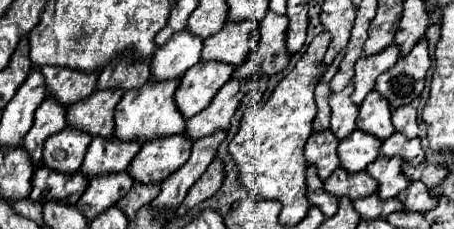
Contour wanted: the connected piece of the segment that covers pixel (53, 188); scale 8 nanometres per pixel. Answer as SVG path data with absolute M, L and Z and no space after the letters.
M41 167L33 175L33 191L29 195L29 201L59 201L65 205L75 205L85 189L87 177L83 177L81 173L75 173L75 177L65 177L63 173L51 173L51 169Z

